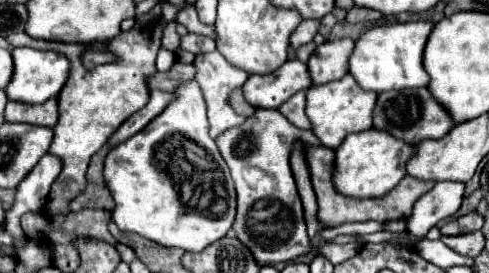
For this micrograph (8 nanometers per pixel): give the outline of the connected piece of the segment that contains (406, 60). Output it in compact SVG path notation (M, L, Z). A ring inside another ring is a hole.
M404 22L390 26L376 26L366 30L354 46L354 52L348 60L348 72L354 76L360 88L420 88L428 84L428 74L422 68L422 52L432 32L430 22Z

